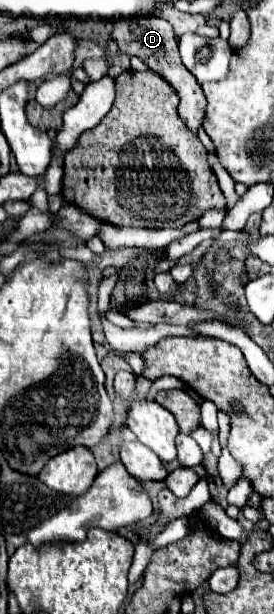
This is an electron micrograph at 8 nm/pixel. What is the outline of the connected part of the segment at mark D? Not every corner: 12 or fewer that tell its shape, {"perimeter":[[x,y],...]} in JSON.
{"perimeter":[[130,17],[112,39],[140,57],[178,93],[192,133],[204,123],[206,97],[182,65],[172,25]]}

